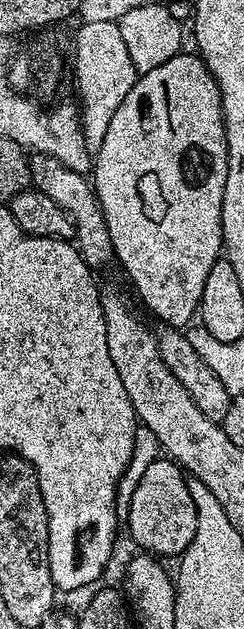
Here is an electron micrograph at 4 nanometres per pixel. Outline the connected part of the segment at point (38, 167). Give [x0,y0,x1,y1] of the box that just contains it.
[28,152,110,257]

